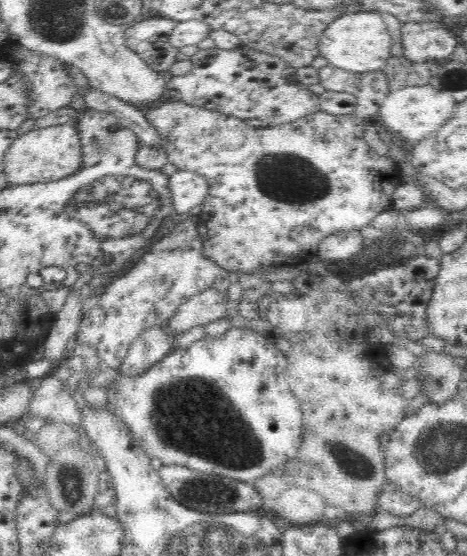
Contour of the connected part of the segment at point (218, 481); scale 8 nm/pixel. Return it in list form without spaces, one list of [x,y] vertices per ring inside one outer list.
[[[159,464],[157,471],[168,492],[182,506],[200,510],[200,512],[224,514],[236,510],[256,510],[264,504],[260,493],[256,493],[252,483],[236,481],[220,474],[203,473],[178,464]]]

